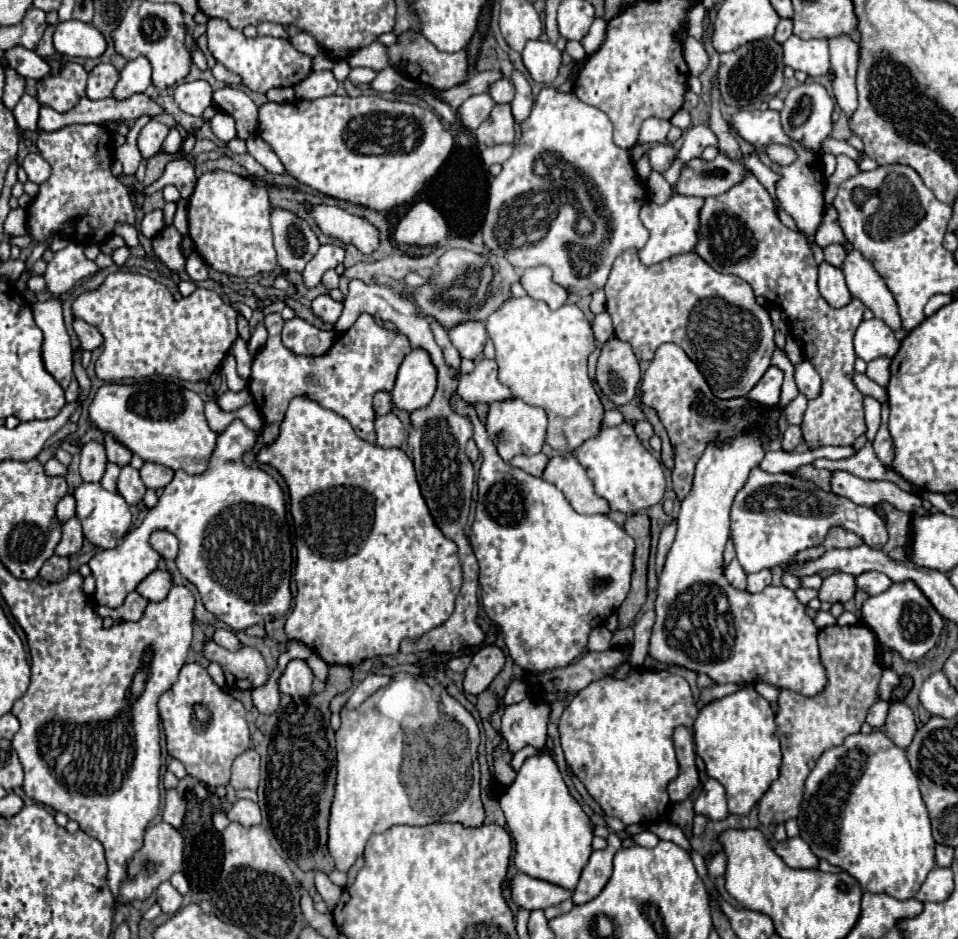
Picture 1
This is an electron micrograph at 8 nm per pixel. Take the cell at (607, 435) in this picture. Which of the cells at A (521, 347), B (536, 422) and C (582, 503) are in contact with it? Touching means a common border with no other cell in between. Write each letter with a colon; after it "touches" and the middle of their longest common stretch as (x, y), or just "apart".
A: touches (586, 440)
B: apart
C: touches (591, 481)

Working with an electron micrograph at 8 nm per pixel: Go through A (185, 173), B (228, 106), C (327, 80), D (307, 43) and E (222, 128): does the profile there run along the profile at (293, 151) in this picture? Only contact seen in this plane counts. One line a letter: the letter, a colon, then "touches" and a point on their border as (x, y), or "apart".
A: apart
B: touches (257, 121)
C: touches (315, 98)
D: apart
E: apart

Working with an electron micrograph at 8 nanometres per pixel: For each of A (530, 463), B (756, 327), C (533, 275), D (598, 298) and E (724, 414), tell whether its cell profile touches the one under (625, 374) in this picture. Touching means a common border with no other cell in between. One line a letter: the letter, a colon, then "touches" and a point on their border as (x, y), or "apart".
A: apart
B: touches (629, 344)
C: apart
D: apart
E: touches (639, 382)

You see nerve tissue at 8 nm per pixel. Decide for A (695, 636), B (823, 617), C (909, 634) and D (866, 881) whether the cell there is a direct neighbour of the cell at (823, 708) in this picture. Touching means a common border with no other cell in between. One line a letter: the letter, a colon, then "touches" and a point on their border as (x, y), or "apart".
A: touches (825, 672)
B: touches (827, 626)
C: touches (873, 632)
D: touches (815, 765)

